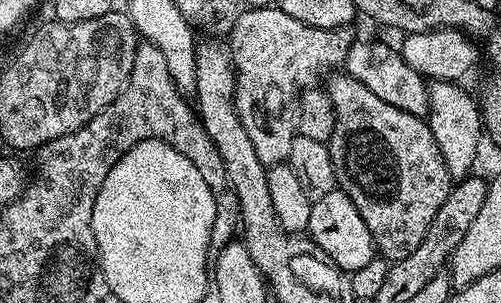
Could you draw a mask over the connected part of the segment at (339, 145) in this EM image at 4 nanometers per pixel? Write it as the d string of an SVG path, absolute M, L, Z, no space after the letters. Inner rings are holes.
M340 74L329 75L332 77L326 83L336 115L333 134L327 143L330 160L334 162L336 187L347 194L354 206L358 206L358 214L362 214L362 222L366 222L366 228L370 230L377 253L383 259L395 262L418 250L418 242L426 238L426 230L430 230L430 222L434 222L434 214L438 214L442 202L446 202L454 181L450 170L446 170L442 150L438 150L438 142L425 117L406 114L406 110L382 102L378 94L366 90L366 86L353 76L336 75Z

